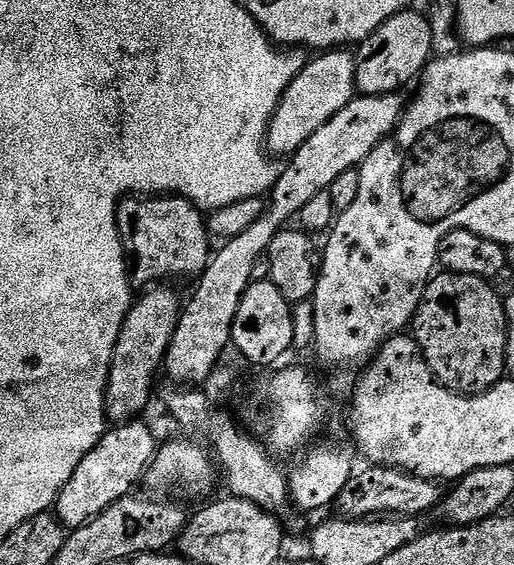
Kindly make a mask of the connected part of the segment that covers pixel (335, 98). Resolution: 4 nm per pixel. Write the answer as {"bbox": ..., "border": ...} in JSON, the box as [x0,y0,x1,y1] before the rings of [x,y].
{"bbox":[267,48,357,156],"border":[[[333,48],[320,52],[313,60],[305,61],[303,68],[294,76],[290,88],[282,96],[278,108],[274,112],[272,122],[268,126],[267,149],[273,155],[291,156],[295,154],[326,120],[338,116],[346,104],[357,97],[356,89],[356,55],[348,48]]]}

